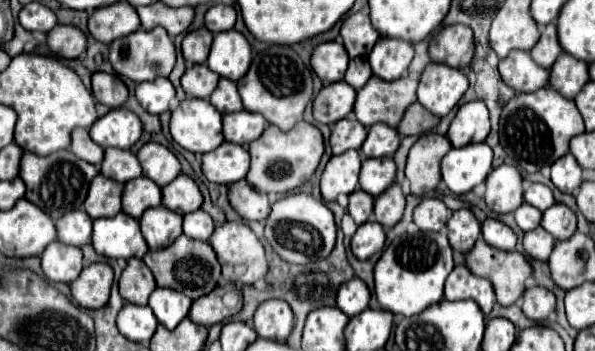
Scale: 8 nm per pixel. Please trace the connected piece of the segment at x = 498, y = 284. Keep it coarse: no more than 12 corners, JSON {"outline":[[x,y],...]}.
{"outline":[[482,238],[464,258],[492,282],[498,304],[522,296],[532,268],[520,252]]}

